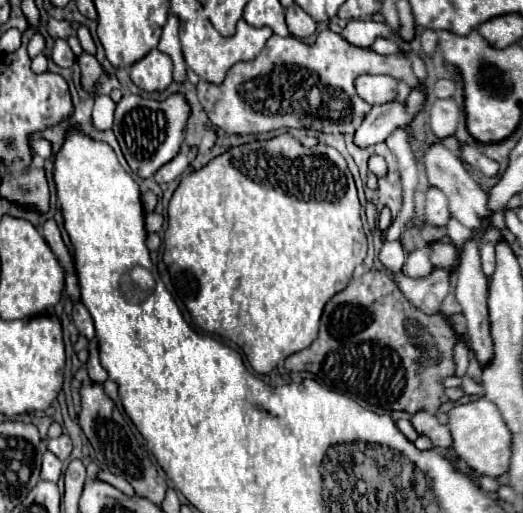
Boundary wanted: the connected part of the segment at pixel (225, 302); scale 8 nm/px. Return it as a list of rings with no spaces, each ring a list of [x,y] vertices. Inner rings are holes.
[[[288,133],[278,135],[270,141],[252,141],[252,143],[240,145],[240,147],[232,147],[226,153],[212,159],[206,167],[184,175],[168,205],[168,229],[164,233],[162,259],[170,271],[178,297],[182,299],[182,303],[190,311],[192,321],[200,329],[204,329],[206,333],[216,333],[216,335],[236,343],[244,351],[252,369],[260,375],[270,373],[280,361],[284,361],[292,353],[298,353],[298,351],[306,349],[308,345],[312,345],[312,341],[316,339],[316,333],[318,333],[318,323],[320,323],[324,305],[348,285],[348,281],[354,273],[354,267],[358,263],[362,263],[364,257],[366,257],[366,233],[362,229],[360,201],[356,195],[356,185],[354,185],[352,173],[348,171],[344,157],[334,147],[328,147],[322,143],[306,149]]]

